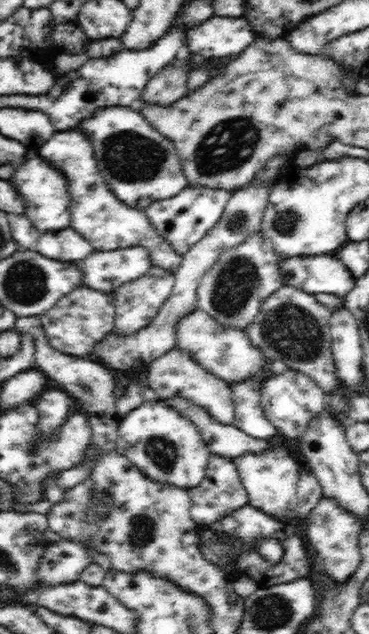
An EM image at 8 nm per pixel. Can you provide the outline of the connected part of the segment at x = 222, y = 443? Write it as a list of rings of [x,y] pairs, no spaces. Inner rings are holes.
[[[180,396],[161,401],[197,426],[213,454],[234,459],[246,452],[260,453],[269,447],[275,447],[271,446],[269,438],[251,437],[233,424],[221,425],[220,422],[215,422],[204,408],[191,404]]]

